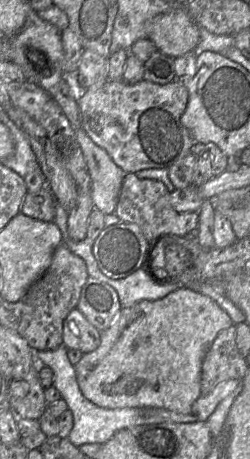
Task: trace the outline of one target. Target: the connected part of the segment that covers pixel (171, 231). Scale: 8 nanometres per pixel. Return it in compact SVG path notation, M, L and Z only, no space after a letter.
M126 174L121 187L115 214L124 223L136 224L152 244L159 237L186 236L198 228L199 213L178 213L170 204L171 192L156 180L140 179L136 174Z

